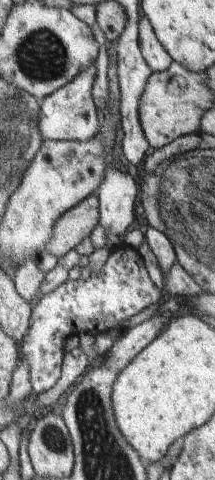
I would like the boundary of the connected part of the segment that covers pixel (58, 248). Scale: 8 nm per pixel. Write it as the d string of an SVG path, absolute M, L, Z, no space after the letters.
M96 195L83 200L75 208L71 208L58 222L55 222L54 234L47 242L46 252L56 258L65 256L84 238L91 237L95 228L100 225L100 200Z

